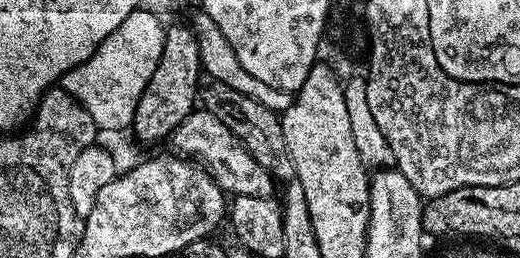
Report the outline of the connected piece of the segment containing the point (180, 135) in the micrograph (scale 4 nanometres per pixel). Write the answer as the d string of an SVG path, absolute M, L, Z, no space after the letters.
M195 109L185 118L179 126L173 130L171 136L172 150L176 154L192 159L193 162L201 164L207 174L220 185L226 196L242 195L243 197L267 197L274 198L275 180L272 175L247 153L247 149L219 117L215 117L210 111Z

